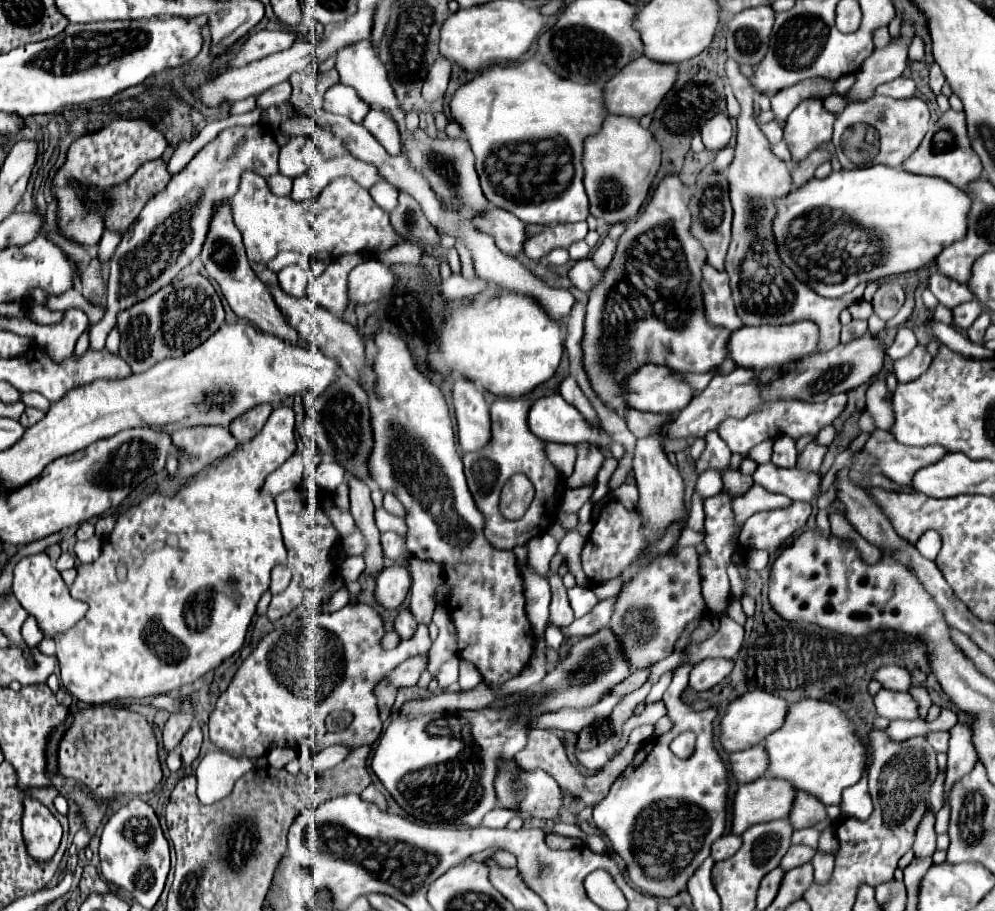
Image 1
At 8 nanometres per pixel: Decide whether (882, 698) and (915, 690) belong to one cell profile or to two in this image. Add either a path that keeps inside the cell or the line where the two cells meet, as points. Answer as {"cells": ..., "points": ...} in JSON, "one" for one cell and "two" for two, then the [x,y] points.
{"cells":"two","points":[[909,692],[910,695],[912,695],[912,697],[916,700],[918,708],[918,718]]}

